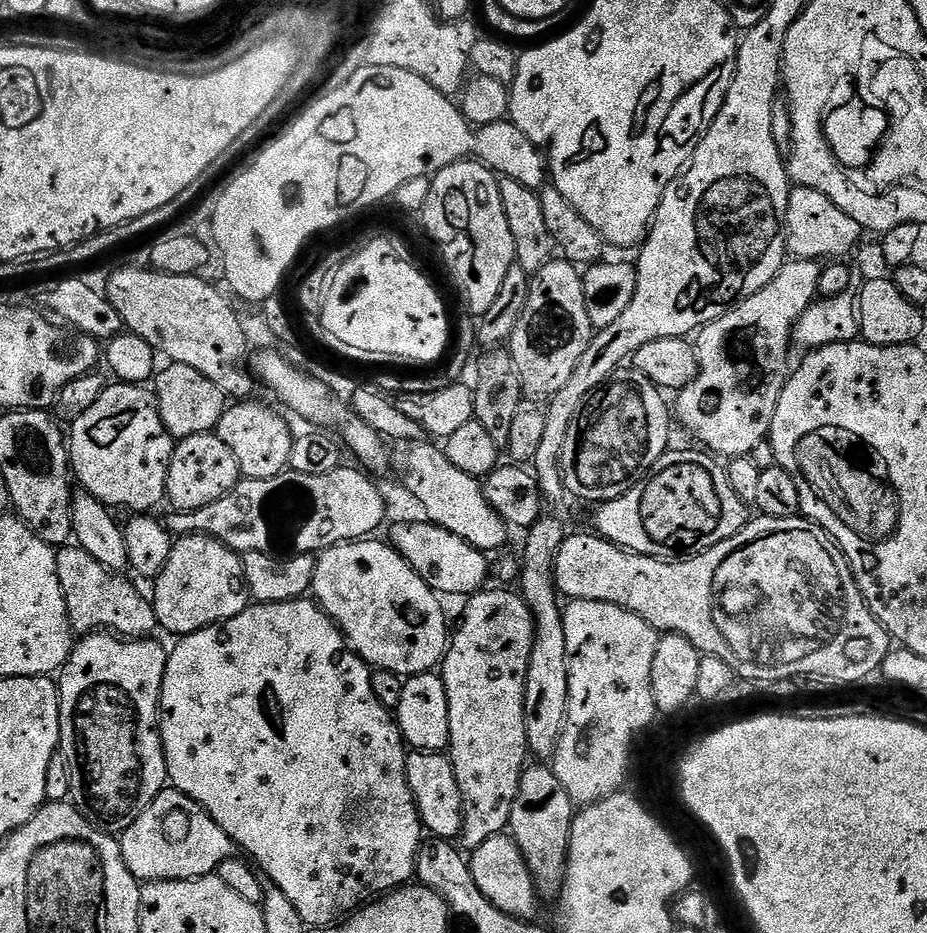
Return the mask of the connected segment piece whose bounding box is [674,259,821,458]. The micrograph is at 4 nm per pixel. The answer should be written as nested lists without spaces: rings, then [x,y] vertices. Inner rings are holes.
[[[789,259],[778,270],[778,274],[774,274],[774,278],[762,286],[762,290],[733,304],[717,320],[704,325],[695,333],[694,347],[700,372],[692,382],[679,389],[677,396],[680,397],[676,404],[674,400],[674,416],[698,439],[704,440],[705,449],[724,458],[735,458],[751,454],[758,442],[769,439],[774,410],[778,410],[778,398],[790,375],[788,347],[791,349],[794,344],[792,329],[809,304],[817,299],[820,269],[821,265],[814,260]]]

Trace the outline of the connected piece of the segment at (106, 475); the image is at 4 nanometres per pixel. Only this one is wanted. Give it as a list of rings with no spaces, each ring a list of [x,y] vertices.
[[[109,383],[98,402],[94,402],[94,406],[90,406],[82,418],[71,421],[70,428],[70,468],[83,491],[113,510],[129,508],[132,514],[148,514],[156,510],[152,508],[165,503],[174,437],[166,430],[156,405],[156,397],[147,387]]]

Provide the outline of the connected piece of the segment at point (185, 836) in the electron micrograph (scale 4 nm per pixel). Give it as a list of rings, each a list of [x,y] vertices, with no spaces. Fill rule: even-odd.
[[[166,788],[152,800],[150,806],[121,833],[120,849],[123,861],[133,877],[141,882],[153,880],[192,880],[194,877],[213,875],[220,864],[235,855],[236,847],[232,839],[213,819],[206,814],[204,808],[198,806],[188,795],[173,788]]]

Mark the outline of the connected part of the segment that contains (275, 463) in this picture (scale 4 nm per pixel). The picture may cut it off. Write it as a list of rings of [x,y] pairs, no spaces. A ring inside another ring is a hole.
[[[236,402],[233,406],[225,407],[219,424],[214,432],[230,446],[234,458],[238,458],[241,477],[250,480],[274,478],[278,473],[288,468],[288,458],[292,449],[294,432],[288,429],[288,424],[276,412],[263,408],[252,402]]]

